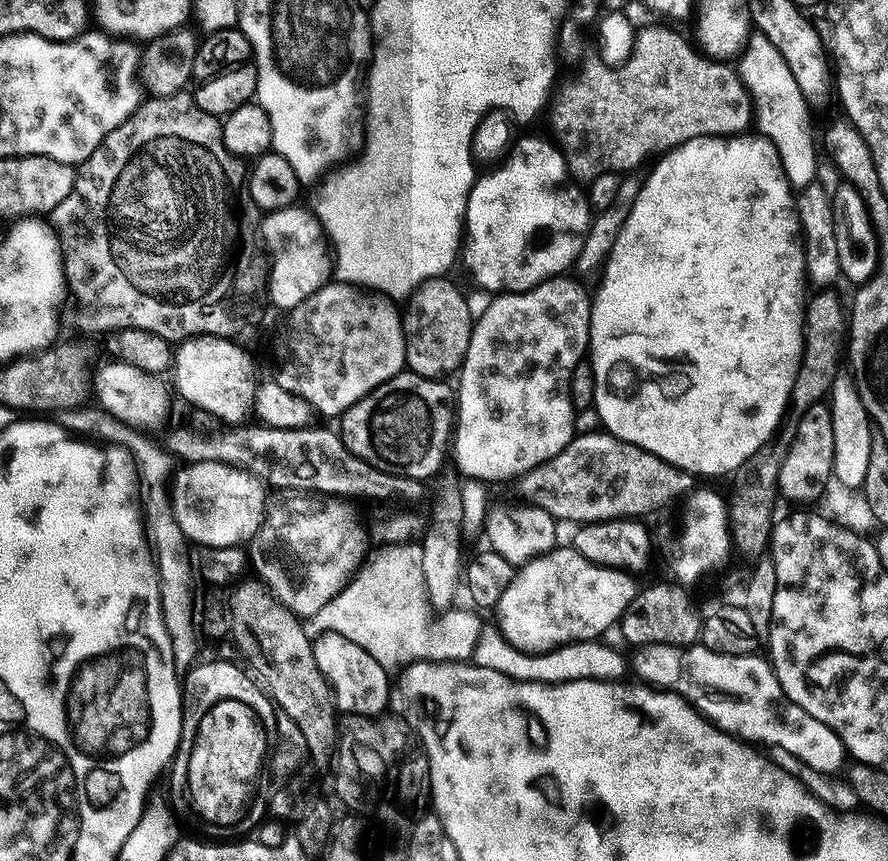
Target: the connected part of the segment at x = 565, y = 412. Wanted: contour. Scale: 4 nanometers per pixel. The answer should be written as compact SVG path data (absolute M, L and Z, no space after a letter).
M541 280L538 286L525 288L523 290L504 290L499 294L493 295L492 300L484 309L479 309L472 325L470 334L470 346L466 346L466 358L462 362L458 373L458 379L455 381L456 408L455 408L455 429L451 435L450 460L456 463L456 468L461 472L460 476L472 478L483 482L490 480L508 480L519 478L524 473L530 471L540 463L554 458L556 454L563 450L564 447L574 436L577 435L575 430L575 418L577 409L572 406L571 398L564 398L562 394L552 394L554 386L562 386L566 376L572 376L572 369L585 359L588 351L588 338L590 330L570 330L570 314L568 314L568 298L560 298L558 284L552 280Z

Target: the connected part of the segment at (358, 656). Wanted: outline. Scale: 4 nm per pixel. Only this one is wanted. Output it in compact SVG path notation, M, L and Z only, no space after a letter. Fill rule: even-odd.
M323 633L312 640L318 669L328 680L335 697L335 707L344 714L376 718L388 704L390 672L378 664L361 646L338 633Z

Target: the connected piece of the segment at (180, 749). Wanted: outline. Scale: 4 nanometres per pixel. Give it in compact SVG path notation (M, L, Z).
M228 660L201 662L195 663L187 669L181 681L181 700L183 702L181 710L183 714L182 730L180 731L179 746L176 748L176 753L168 770L170 788L174 792L180 791L181 793L187 789L190 754L193 753L198 726L201 725L202 718L218 702L224 700L242 701L244 705L251 707L253 715L263 725L265 736L269 741L274 742L278 739L278 708L272 701L272 697L261 686L261 683L248 670L247 673L242 667Z

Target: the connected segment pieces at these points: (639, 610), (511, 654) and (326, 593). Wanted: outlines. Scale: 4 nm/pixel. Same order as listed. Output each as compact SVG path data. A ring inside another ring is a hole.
M652 584L649 588L641 587L636 593L634 602L626 606L620 617L618 632L621 632L635 646L645 644L665 644L666 646L689 647L700 639L704 625L704 616L696 605L694 597L683 584Z
M485 623L478 635L477 646L471 659L478 666L498 670L515 680L529 680L539 684L561 684L571 680L615 680L619 681L624 672L624 656L608 644L600 644L599 639L579 640L573 644L564 644L561 648L551 648L548 652L526 652L515 648L500 633L495 623Z
M288 490L285 491L283 494L277 495L280 496L277 498L276 501L269 503L267 505L266 511L264 513L264 522L260 525L259 532L256 533L254 539L247 545L246 548L246 555L250 561L250 568L251 571L260 572L258 574L259 579L267 585L269 591L276 597L279 601L279 604L283 607L286 607L293 613L293 615L299 618L309 618L312 617L332 598L334 598L344 587L347 586L349 580L352 579L353 573L360 567L362 561L365 559L366 551L364 552L364 540L366 544L366 532L365 529L362 527L362 524L359 524L358 521L352 517L351 512L348 510L347 506L344 502L324 502L328 504L319 504L319 499L313 498L311 495L308 494L297 494L295 491ZM272 547L272 556L264 556L264 548Z

